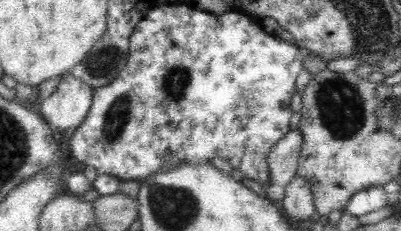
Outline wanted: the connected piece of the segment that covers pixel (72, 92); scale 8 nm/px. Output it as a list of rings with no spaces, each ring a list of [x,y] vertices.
[[[69,72],[62,75],[62,82],[56,91],[44,99],[33,98],[36,109],[52,129],[76,130],[84,122],[94,90]]]

